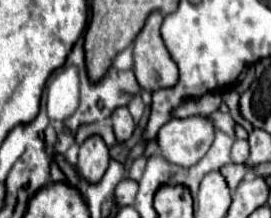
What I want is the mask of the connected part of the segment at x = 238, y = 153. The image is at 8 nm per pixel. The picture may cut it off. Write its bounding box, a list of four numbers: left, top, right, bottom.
[232,140,248,164]

